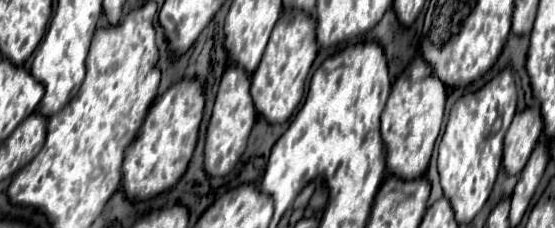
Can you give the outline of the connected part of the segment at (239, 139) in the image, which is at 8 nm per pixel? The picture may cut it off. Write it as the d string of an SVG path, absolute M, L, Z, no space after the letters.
M231 65L223 73L205 139L205 173L209 177L225 177L227 173L231 173L247 147L249 133L257 119L249 87L251 87L251 77L241 67Z

